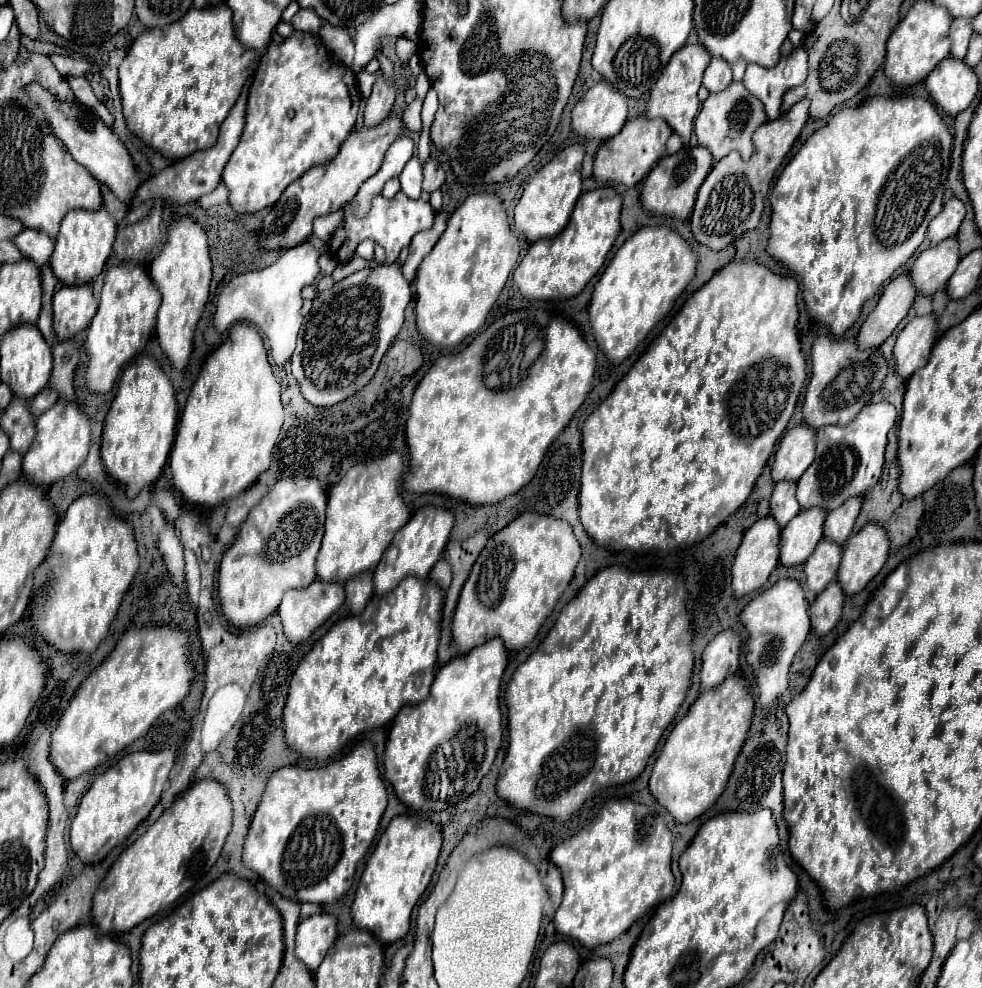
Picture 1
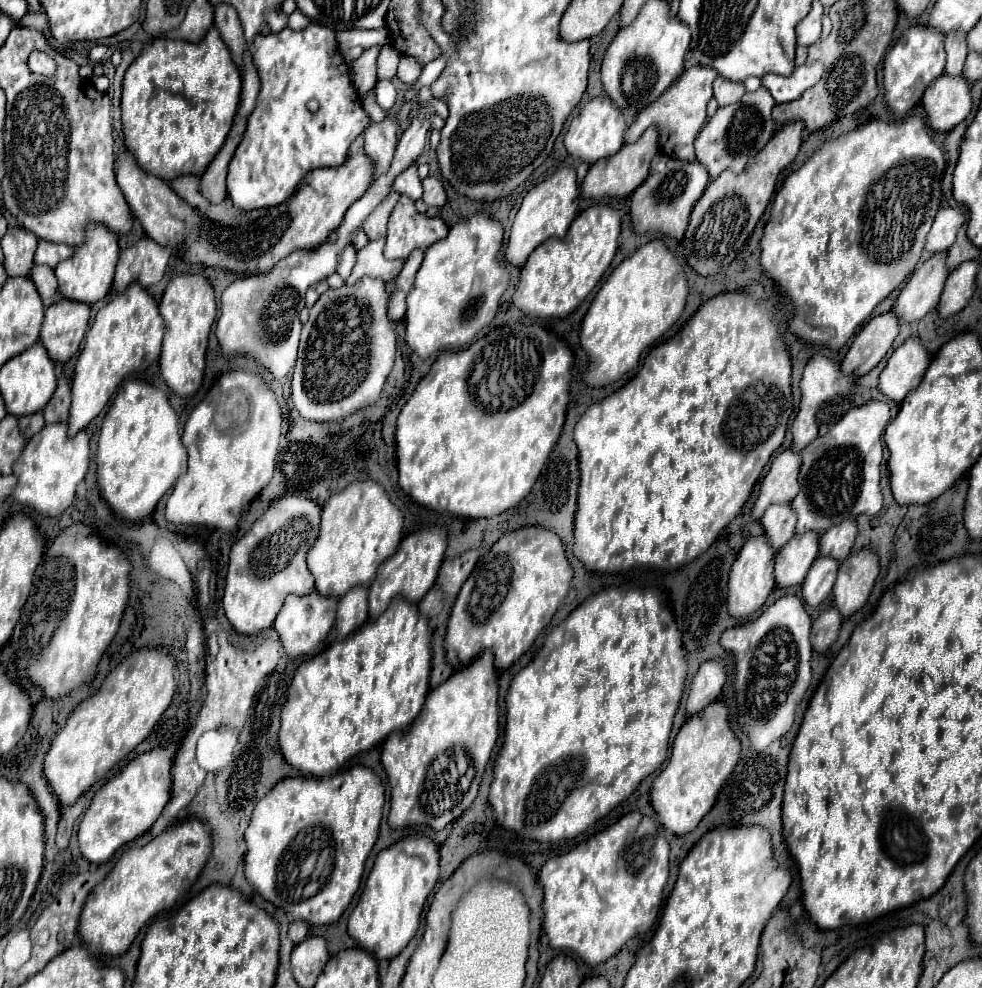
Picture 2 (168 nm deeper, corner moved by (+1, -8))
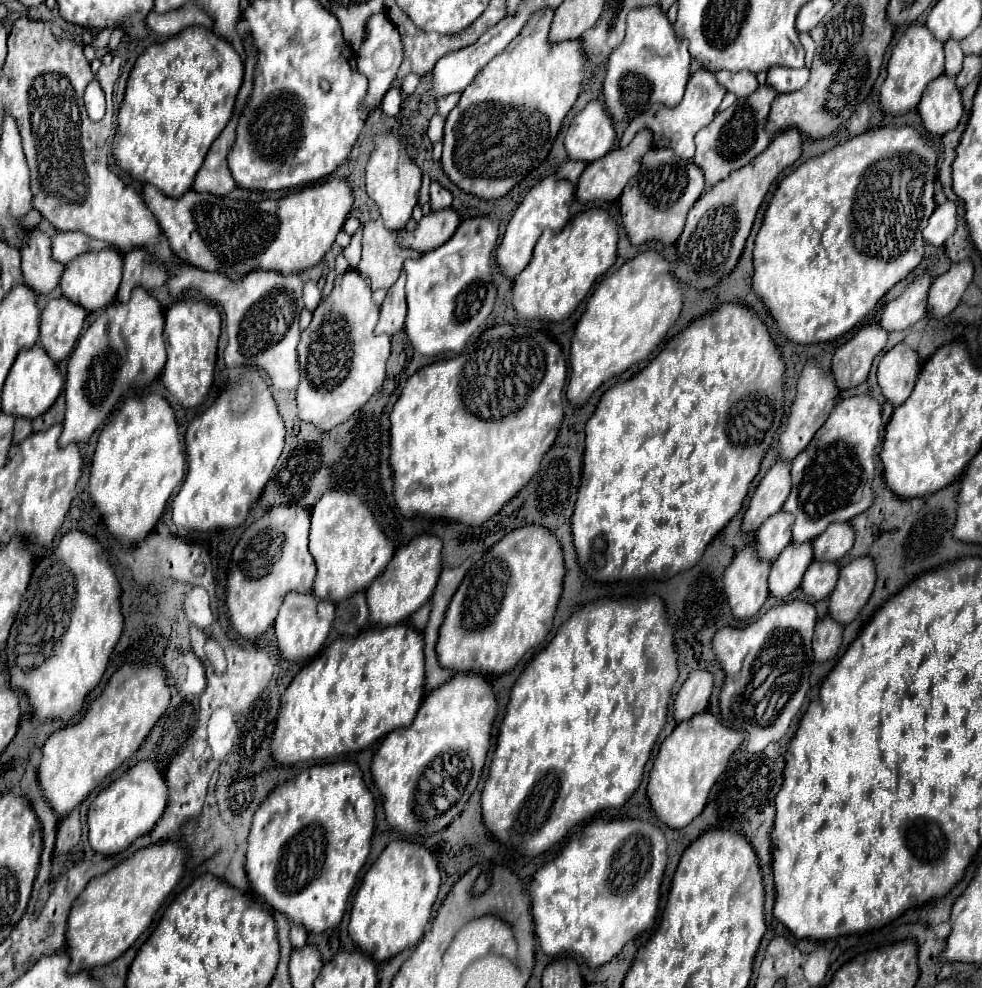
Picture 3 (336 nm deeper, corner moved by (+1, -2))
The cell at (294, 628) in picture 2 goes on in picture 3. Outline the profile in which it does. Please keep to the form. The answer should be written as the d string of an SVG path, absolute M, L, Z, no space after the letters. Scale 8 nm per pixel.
M311 593L287 595L287 599L283 601L279 615L275 619L275 633L277 633L277 643L279 643L281 655L289 661L307 661L307 659L315 657L321 651L321 647L329 635L333 615L335 615L333 601L319 601Z

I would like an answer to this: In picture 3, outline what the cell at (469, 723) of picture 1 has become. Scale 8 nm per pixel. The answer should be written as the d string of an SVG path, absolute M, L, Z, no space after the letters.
M455 675L443 687L425 697L411 727L395 729L381 741L381 747L371 763L371 773L377 789L383 793L383 809L391 827L399 829L401 833L425 837L445 829L463 811L485 765L495 713L497 703L493 689L481 675Z

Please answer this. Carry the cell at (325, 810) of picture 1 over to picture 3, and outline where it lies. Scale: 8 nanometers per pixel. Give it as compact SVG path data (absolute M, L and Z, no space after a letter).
M337 761L337 763L325 763L325 765L315 765L315 767L309 767L309 771L297 775L295 779L289 779L287 783L279 785L269 797L267 797L267 803L263 803L263 807L259 807L259 811L255 813L255 819L253 819L253 825L251 825L251 833L249 833L249 847L247 847L247 863L245 863L245 871L247 871L247 879L251 883L251 887L255 889L255 893L259 897L265 899L265 903L269 903L275 911L281 911L285 913L293 923L297 925L303 925L307 931L315 931L315 933L321 933L321 931L327 931L327 929L333 929L341 923L343 919L343 913L347 909L347 901L349 901L349 895L351 895L351 889L355 887L355 881L357 881L357 875L359 871L363 869L365 865L365 859L369 855L369 841L371 841L371 833L373 833L373 823L375 819L375 801L373 801L373 795L369 793L369 789L365 787L363 783L363 777L361 777L361 771L355 763L351 761Z

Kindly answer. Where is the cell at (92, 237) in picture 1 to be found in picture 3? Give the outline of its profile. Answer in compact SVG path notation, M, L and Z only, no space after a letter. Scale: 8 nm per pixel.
M101 251L101 253L81 255L79 259L73 259L61 275L63 297L85 307L87 311L99 311L115 299L121 283L121 269L123 269L123 255L119 251Z

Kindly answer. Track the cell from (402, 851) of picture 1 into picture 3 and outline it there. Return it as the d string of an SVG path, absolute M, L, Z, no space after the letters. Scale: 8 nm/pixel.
M391 841L363 875L363 881L353 897L349 937L373 961L383 963L391 959L395 953L401 953L423 937L439 885L439 867L429 849L407 841Z

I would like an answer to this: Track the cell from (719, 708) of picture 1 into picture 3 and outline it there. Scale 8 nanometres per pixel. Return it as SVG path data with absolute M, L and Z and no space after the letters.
M707 711L703 715L695 715L695 719L689 719L687 723L679 723L661 743L649 773L647 797L655 817L673 829L687 827L703 811L713 783L725 771L729 757L741 745L741 741L743 735L739 731L727 729Z

